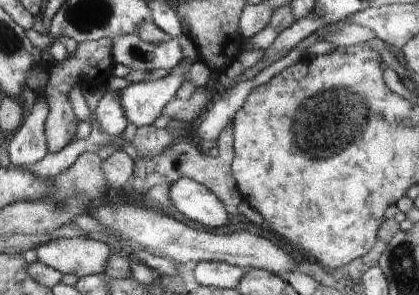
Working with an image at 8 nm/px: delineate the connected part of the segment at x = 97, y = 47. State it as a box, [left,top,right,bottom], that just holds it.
[36,38,115,153]

